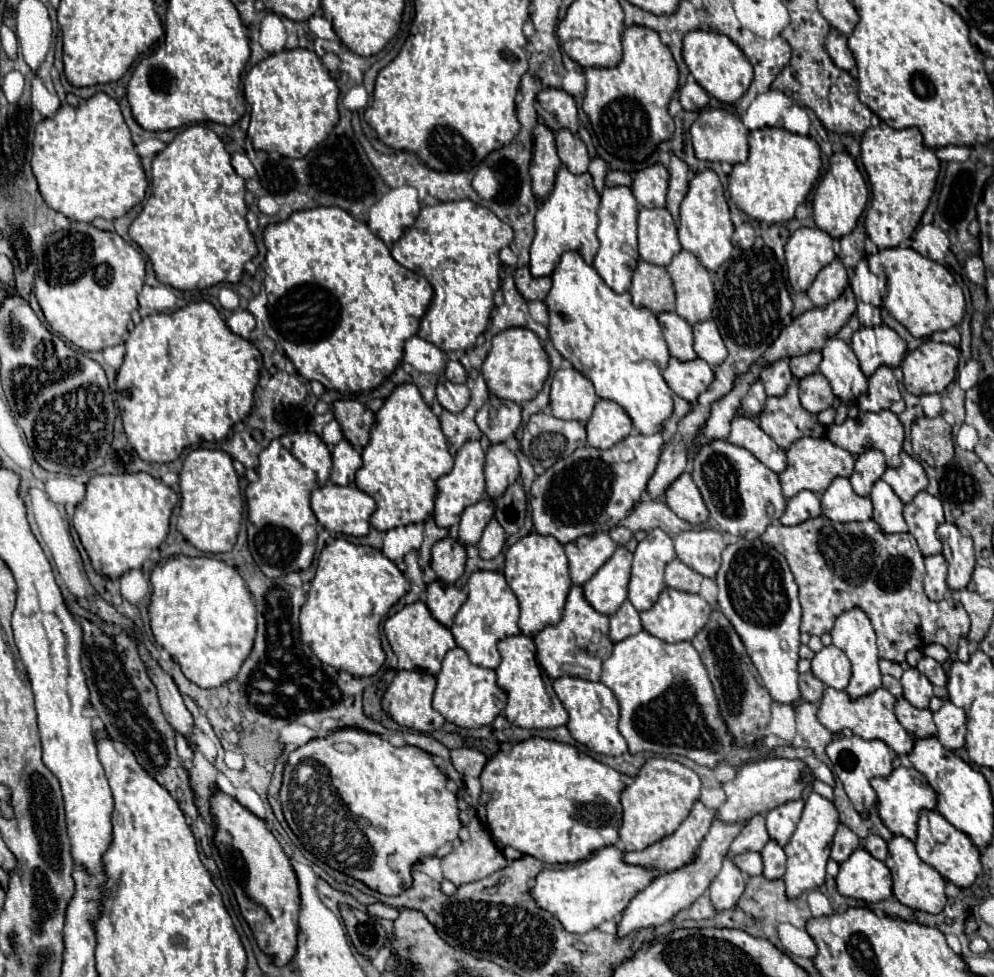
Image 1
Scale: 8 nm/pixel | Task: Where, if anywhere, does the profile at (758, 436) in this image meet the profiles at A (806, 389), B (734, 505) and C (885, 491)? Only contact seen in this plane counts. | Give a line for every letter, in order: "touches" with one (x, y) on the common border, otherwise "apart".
A: apart
B: touches (753, 455)
C: apart

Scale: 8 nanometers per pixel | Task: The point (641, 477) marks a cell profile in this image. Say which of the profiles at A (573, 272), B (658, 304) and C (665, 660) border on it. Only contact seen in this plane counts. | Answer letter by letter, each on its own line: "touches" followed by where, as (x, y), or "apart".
A: touches (646, 434)
B: apart
C: apart

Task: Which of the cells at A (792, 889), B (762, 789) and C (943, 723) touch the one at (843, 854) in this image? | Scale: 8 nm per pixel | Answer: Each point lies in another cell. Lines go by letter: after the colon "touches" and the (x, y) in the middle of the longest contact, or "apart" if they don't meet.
A: touches (833, 840)
B: apart
C: apart

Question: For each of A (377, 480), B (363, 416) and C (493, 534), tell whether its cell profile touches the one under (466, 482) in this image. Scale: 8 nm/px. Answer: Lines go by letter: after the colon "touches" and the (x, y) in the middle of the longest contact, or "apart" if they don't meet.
A: touches (436, 486)
B: apart
C: apart

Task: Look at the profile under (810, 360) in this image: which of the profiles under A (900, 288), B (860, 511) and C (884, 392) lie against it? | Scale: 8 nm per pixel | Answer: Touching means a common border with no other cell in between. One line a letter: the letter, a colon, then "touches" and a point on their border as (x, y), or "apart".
A: apart
B: apart
C: apart

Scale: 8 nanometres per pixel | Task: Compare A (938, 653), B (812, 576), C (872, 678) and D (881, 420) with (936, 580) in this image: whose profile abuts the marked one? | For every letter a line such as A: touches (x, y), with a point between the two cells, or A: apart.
A: apart
B: touches (923, 586)
C: apart
D: apart

